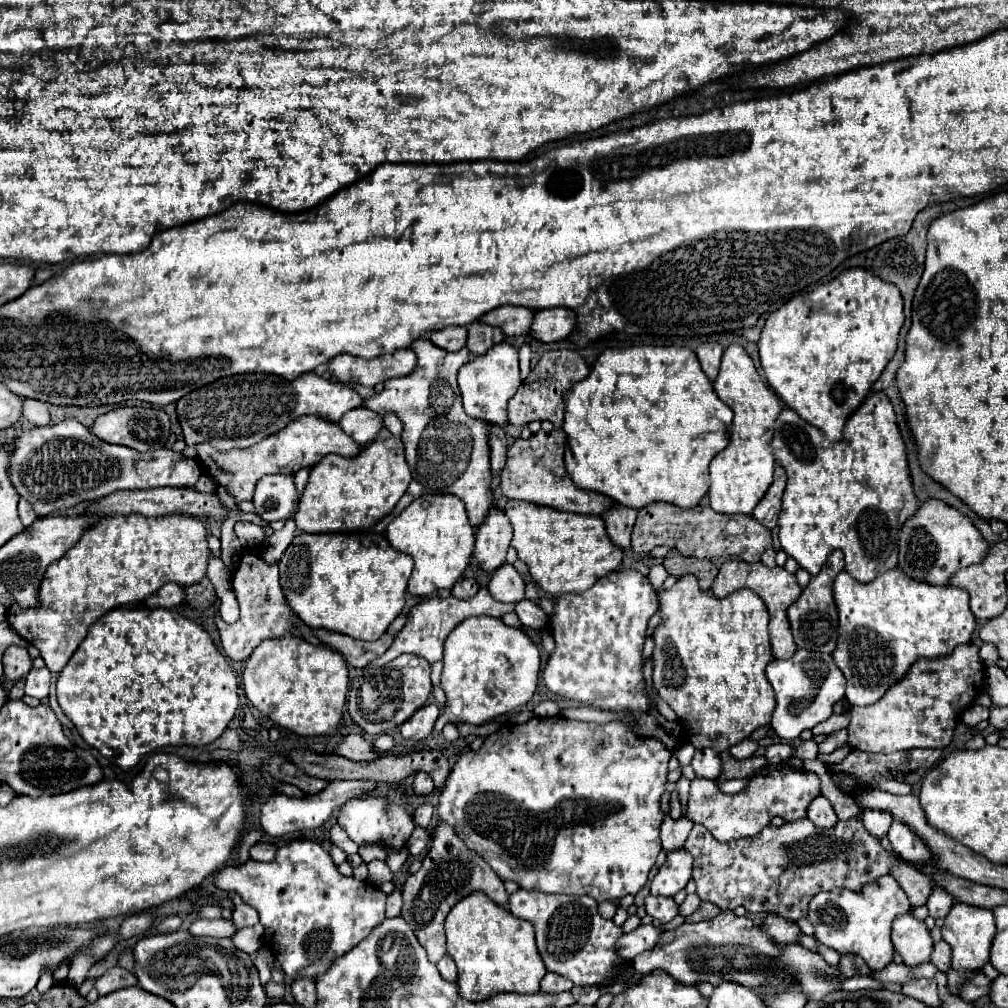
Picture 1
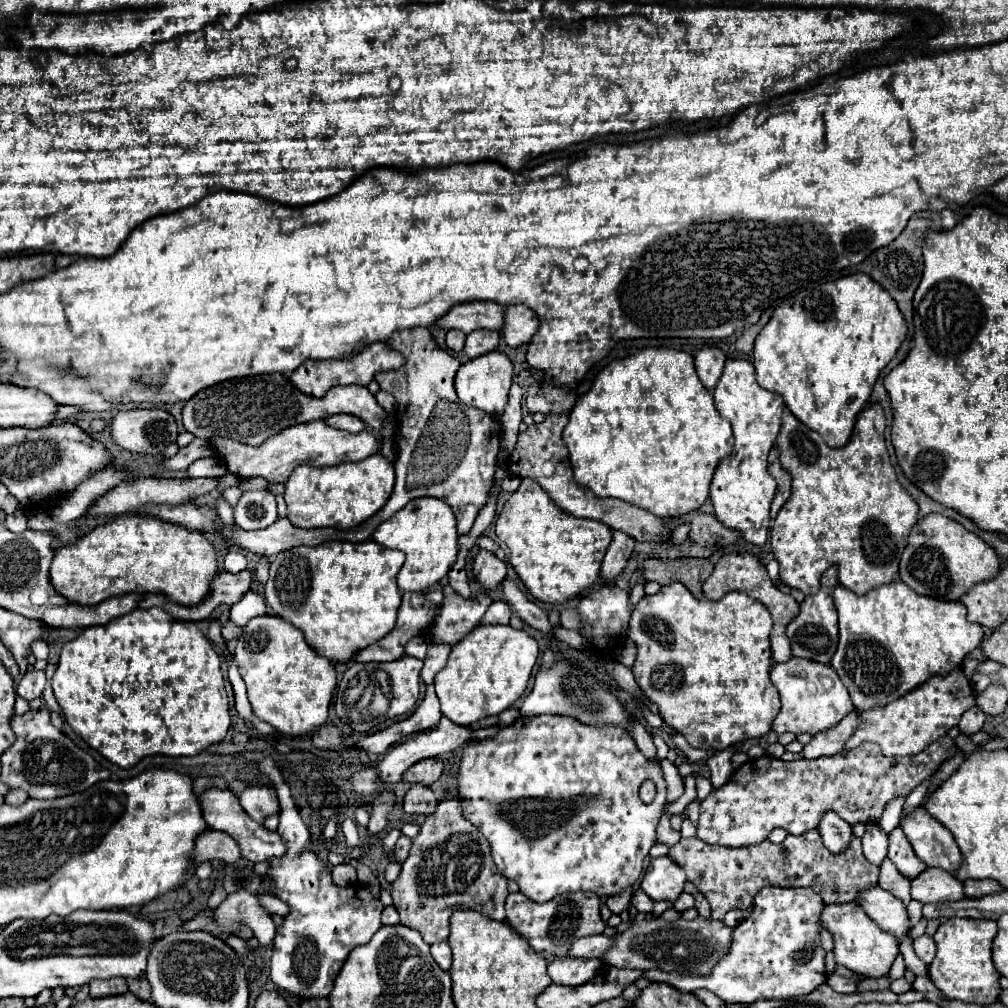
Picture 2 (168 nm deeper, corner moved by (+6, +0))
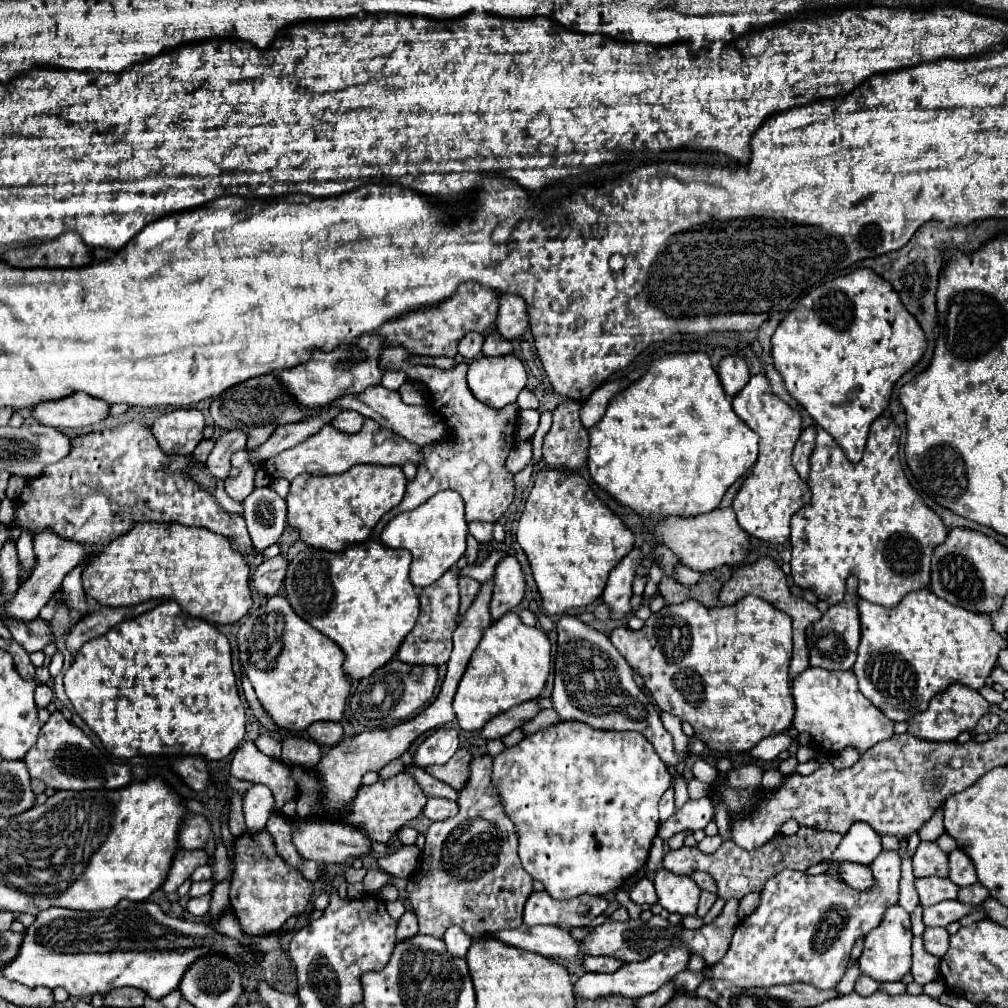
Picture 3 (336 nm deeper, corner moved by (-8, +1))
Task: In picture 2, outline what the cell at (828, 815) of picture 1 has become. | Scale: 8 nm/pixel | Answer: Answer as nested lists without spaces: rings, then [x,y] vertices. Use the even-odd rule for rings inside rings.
[[[824,812],[822,820],[818,824],[818,832],[830,852],[840,852],[850,842],[852,826],[844,820],[840,820],[840,816],[836,816],[834,812]]]

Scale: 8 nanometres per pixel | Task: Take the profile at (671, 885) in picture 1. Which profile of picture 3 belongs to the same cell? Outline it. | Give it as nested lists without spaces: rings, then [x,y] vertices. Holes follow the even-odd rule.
[[[660,869],[654,877],[654,887],[658,893],[658,903],[668,913],[678,913],[680,917],[696,913],[700,887],[690,877]]]

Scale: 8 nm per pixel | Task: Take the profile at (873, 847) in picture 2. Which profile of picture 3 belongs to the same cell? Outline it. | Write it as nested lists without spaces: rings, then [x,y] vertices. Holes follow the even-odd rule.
[[[882,851],[872,863],[874,887],[870,891],[854,891],[842,879],[822,875],[808,875],[802,871],[786,869],[770,877],[760,893],[758,909],[744,917],[734,931],[732,943],[724,959],[712,967],[706,967],[706,979],[726,979],[736,987],[770,987],[788,983],[812,983],[820,989],[834,989],[846,971],[850,959],[850,949],[858,937],[870,933],[884,919],[890,905],[898,903],[898,883],[900,883],[900,855],[896,851]]]

